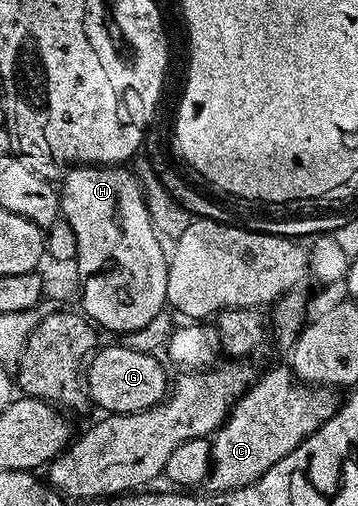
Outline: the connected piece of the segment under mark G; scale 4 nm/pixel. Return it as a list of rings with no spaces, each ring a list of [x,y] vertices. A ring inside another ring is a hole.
[[[103,347],[94,352],[85,371],[88,400],[107,415],[128,415],[157,405],[169,394],[167,371],[155,355],[135,347]]]

